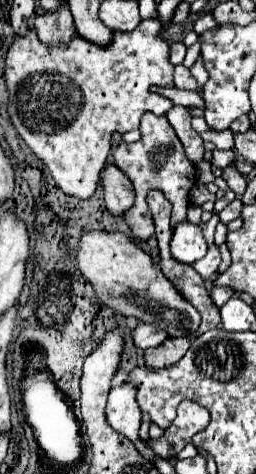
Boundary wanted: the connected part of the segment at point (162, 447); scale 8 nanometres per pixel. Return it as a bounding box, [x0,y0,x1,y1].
[150,400,210,458]

